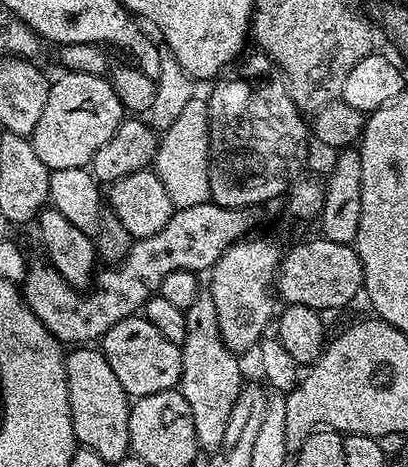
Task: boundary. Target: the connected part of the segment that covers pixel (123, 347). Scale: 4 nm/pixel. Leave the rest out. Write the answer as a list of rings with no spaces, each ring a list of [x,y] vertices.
[[[143,315],[127,317],[122,319],[122,323],[114,323],[114,327],[110,327],[110,331],[106,331],[102,338],[102,352],[129,398],[154,395],[158,391],[179,386],[183,359],[181,346],[165,339],[158,332],[158,327],[152,326]]]

